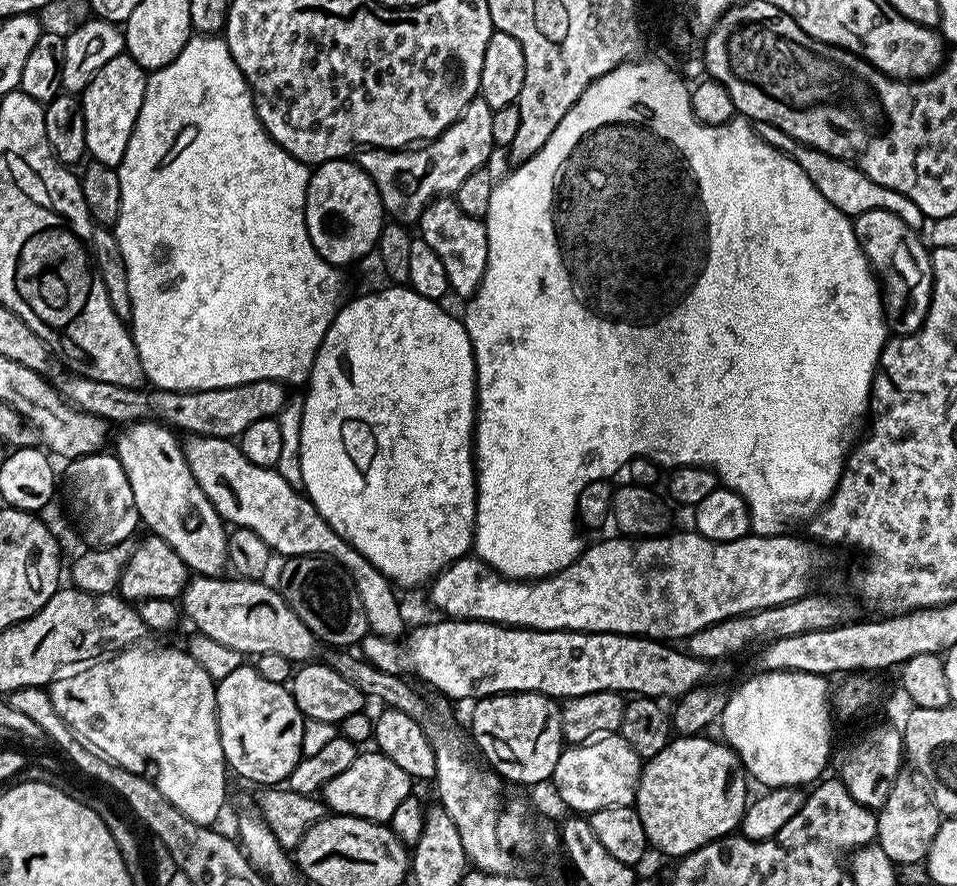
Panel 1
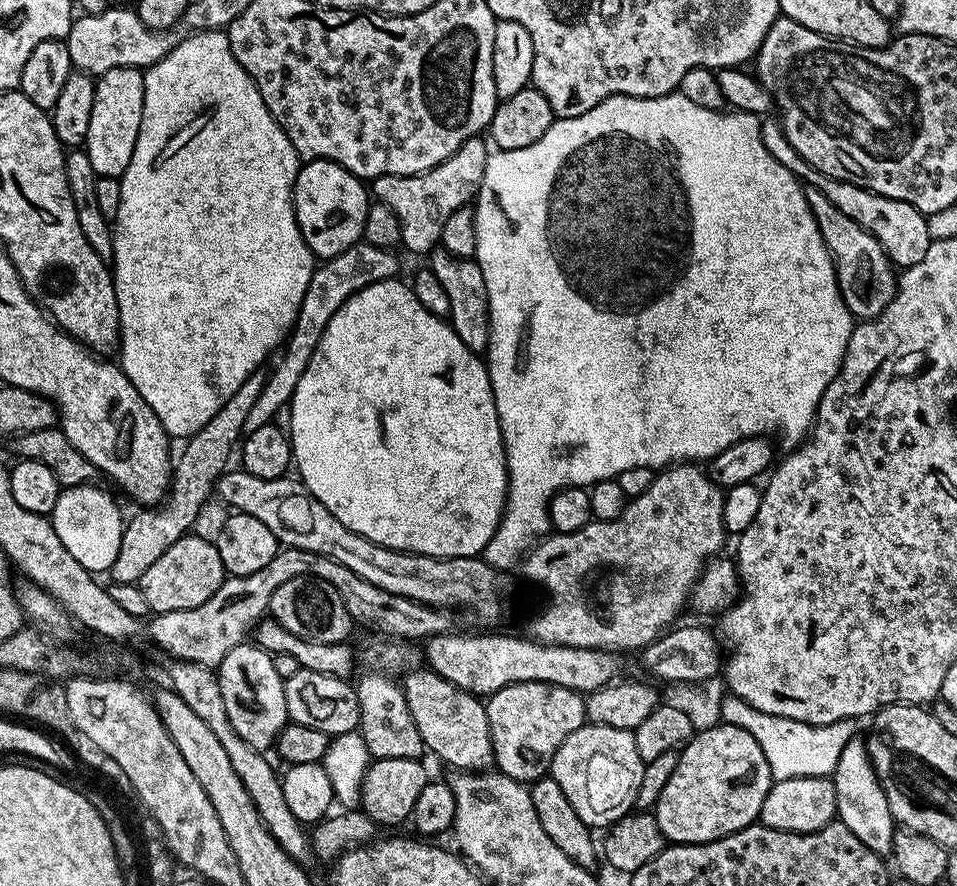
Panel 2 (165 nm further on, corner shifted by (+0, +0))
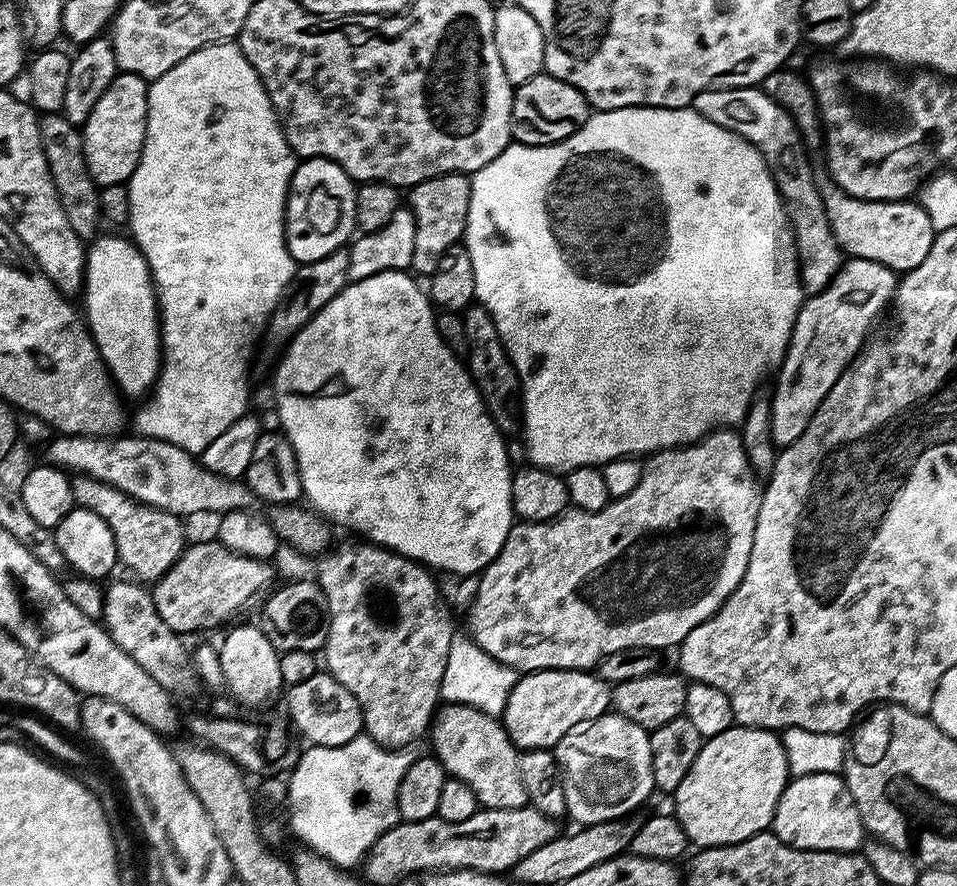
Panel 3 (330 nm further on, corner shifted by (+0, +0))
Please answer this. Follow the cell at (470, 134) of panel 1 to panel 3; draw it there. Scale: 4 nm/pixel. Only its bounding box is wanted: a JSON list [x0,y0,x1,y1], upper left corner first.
[406,172,471,278]

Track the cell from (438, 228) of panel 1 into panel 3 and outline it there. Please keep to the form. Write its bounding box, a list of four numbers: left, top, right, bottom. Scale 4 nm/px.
[462,302,522,434]

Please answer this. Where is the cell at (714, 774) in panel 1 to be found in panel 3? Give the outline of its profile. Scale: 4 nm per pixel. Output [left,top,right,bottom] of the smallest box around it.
[674,726,789,849]

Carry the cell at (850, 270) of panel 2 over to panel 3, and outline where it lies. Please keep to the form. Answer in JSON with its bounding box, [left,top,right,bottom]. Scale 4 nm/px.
[690,86,842,296]

